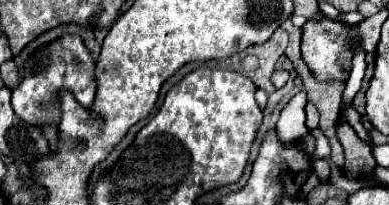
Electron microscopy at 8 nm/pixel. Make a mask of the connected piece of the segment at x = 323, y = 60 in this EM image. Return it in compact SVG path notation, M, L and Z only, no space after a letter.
M311 16L303 24L301 54L319 80L343 82L351 70L351 52L345 50L347 30L323 16Z

